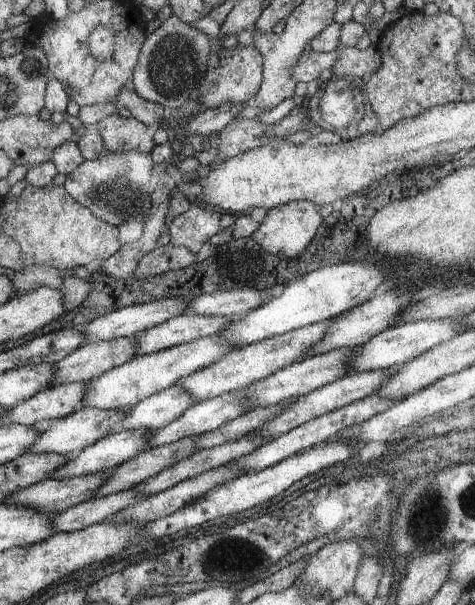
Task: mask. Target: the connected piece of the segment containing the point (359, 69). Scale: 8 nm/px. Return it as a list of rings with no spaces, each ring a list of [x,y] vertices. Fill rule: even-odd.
[[[370,45],[366,50],[356,47],[341,47],[340,58],[335,62],[333,70],[335,81],[340,83],[343,78],[355,76],[361,78],[363,74],[377,72],[381,68],[382,58],[376,45]]]

